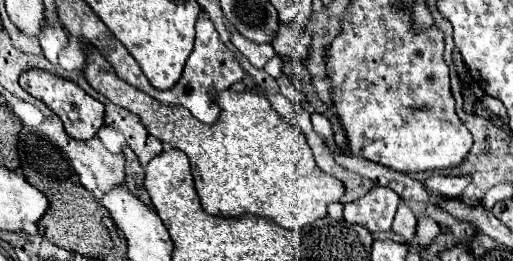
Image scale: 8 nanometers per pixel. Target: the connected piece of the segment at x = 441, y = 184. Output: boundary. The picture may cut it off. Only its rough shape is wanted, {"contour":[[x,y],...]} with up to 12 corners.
{"contour":[[432,174],[426,186],[442,196],[462,196],[470,176]]}

